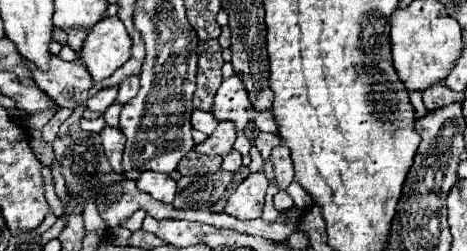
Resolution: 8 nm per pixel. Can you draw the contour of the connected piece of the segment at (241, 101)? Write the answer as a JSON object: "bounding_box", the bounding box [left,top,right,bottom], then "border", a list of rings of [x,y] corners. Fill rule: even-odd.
{"bounding_box":[213,74,277,156],"border":[[[235,74],[227,80],[223,80],[221,88],[215,94],[215,104],[213,104],[213,116],[217,120],[231,120],[235,122],[239,134],[235,140],[235,150],[241,152],[243,156],[249,152],[251,144],[249,140],[243,136],[243,128],[245,124],[251,120],[257,124],[259,130],[263,132],[277,132],[275,122],[271,120],[271,116],[265,116],[263,112],[255,110],[255,106],[249,100],[249,94],[243,86],[243,80]]]}

